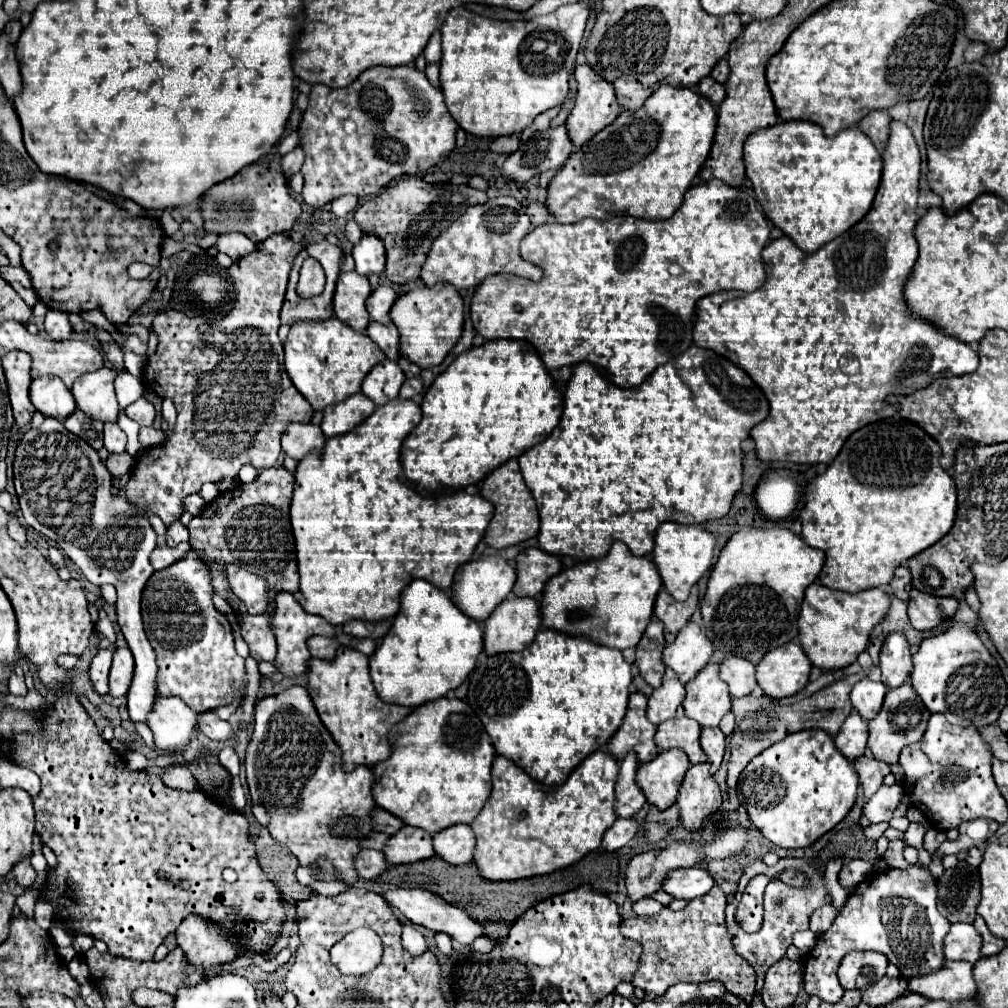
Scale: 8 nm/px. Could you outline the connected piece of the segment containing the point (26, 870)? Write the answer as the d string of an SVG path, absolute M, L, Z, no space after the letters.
M26 857L26 859L18 861L16 867L12 867L12 875L14 875L14 879L16 879L18 885L30 887L30 885L34 883L34 879L36 879L36 871L34 871L34 867L30 865L30 859L32 859L32 857Z

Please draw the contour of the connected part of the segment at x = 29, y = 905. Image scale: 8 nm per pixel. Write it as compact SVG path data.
M30 889L30 891L26 891L24 895L20 895L18 899L16 899L16 905L20 907L20 911L26 915L26 917L34 917L34 901L36 901L36 891L34 889Z

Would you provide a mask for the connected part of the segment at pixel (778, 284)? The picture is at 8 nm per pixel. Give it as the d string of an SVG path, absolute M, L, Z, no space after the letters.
M894 121L890 127L890 139L888 139L888 147L882 155L884 159L884 171L882 171L882 181L876 193L876 199L870 207L870 211L866 213L866 217L856 223L854 227L850 227L846 233L842 233L840 237L836 237L834 241L826 243L824 247L820 247L814 253L804 253L802 249L798 249L798 245L788 239L786 235L782 235L780 239L770 241L764 251L762 251L762 259L766 265L766 273L768 279L766 283L752 291L752 293L742 293L742 291L720 291L714 293L710 297L702 297L696 305L696 321L694 321L694 343L698 347L706 347L706 349L714 349L718 355L724 355L726 359L730 359L732 363L736 363L738 367L744 367L746 371L750 371L750 377L762 387L768 403L770 403L770 415L758 423L752 431L750 437L756 443L756 453L762 461L792 461L792 463L830 463L838 451L842 449L844 441L858 429L862 429L864 425L874 423L894 417L898 413L898 407L886 402L886 397L890 393L910 393L914 389L922 389L926 385L930 385L934 379L938 377L954 377L954 375L966 375L966 373L974 373L980 357L978 351L972 349L968 343L954 339L952 335L946 335L944 331L940 331L934 323L916 317L910 309L908 303L904 299L904 283L916 263L918 257L918 241L914 237L914 227L918 223L918 183L920 183L920 151L918 145L914 141L912 131L900 123Z

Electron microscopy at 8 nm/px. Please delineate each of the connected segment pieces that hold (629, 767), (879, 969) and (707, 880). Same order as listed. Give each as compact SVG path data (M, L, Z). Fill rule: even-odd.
M630 751L620 761L620 775L616 781L616 813L618 813L618 817L634 817L646 803L646 797L636 783L636 769L638 769L638 757L634 751Z
M852 951L842 959L838 979L844 989L864 989L884 977L888 959L874 951Z
M690 867L690 869L670 871L662 889L676 899L690 901L706 895L714 885L716 885L716 879L710 871L700 867Z

